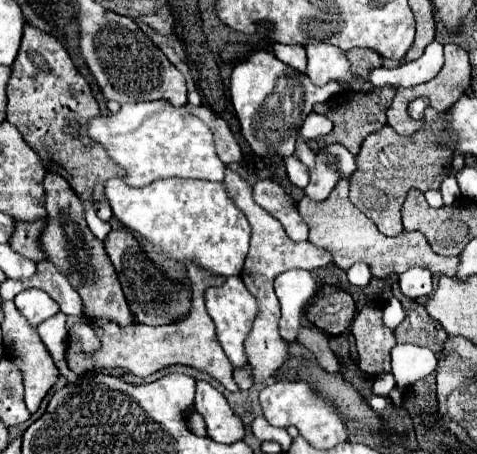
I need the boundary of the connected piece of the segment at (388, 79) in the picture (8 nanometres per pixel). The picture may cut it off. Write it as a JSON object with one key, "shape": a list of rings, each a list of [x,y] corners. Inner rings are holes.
{"shape":[[[433,41],[431,45],[427,45],[425,53],[417,61],[401,63],[399,67],[393,67],[393,69],[387,69],[387,67],[372,69],[369,81],[377,87],[381,85],[413,87],[413,85],[431,81],[441,71],[441,65],[443,65],[443,45]]]}

